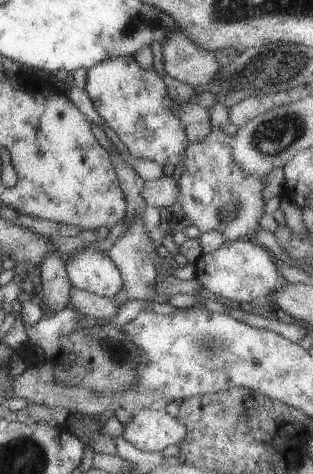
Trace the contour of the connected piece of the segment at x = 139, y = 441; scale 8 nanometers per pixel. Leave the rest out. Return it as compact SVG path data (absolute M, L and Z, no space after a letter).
M141 409L132 413L131 419L123 425L120 435L137 450L153 452L163 450L168 444L177 444L182 440L185 432L186 428L164 410Z

